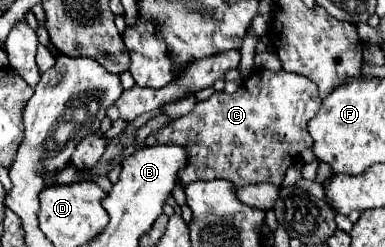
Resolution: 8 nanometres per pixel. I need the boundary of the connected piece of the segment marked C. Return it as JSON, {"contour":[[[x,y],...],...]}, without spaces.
{"contour":[[[256,69],[240,87],[236,93],[226,95],[224,91],[214,93],[206,101],[200,101],[192,113],[178,117],[172,127],[166,127],[164,131],[158,131],[156,135],[148,137],[148,145],[180,145],[186,149],[186,165],[180,169],[178,177],[184,185],[192,181],[210,181],[210,179],[228,179],[236,187],[248,185],[248,183],[274,183],[280,185],[286,177],[286,169],[296,161],[300,151],[314,145],[314,139],[308,133],[308,119],[316,115],[320,109],[320,95],[316,89],[316,83],[312,79],[288,73],[288,71],[268,71],[268,69]]]}

